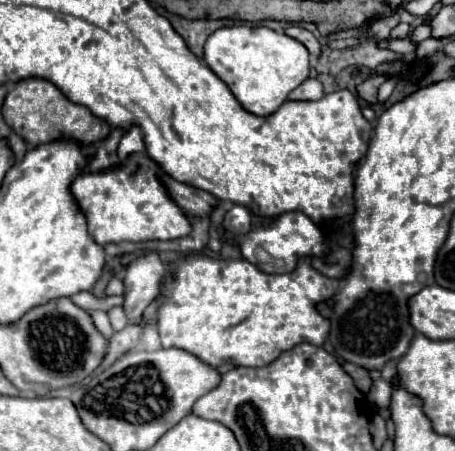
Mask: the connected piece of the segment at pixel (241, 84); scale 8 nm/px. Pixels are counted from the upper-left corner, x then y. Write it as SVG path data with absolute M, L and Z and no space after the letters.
M225 26L215 30L205 42L205 62L229 86L241 106L257 116L269 116L271 112L275 112L287 100L289 92L303 84L303 80L307 80L311 72L307 48L303 48L303 44L299 44L295 38L287 34L277 34L275 30L265 26Z

